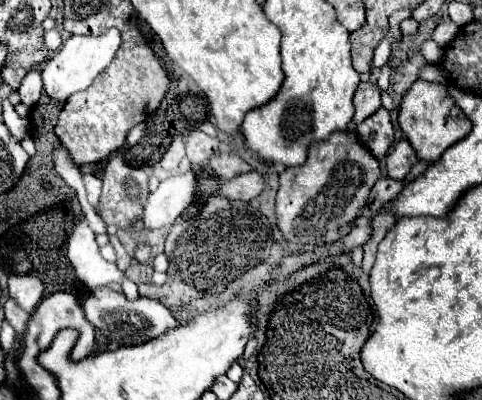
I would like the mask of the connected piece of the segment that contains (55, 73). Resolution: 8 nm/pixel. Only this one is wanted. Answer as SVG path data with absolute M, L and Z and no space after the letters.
M70 36L56 52L52 52L46 58L42 66L42 80L44 80L44 92L50 98L66 102L72 94L86 90L98 78L98 74L110 64L120 46L120 44L88 44L88 42L90 42L88 36Z

